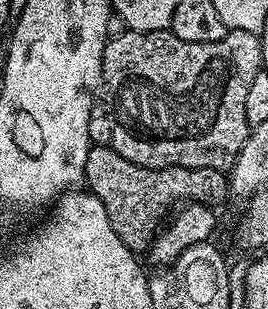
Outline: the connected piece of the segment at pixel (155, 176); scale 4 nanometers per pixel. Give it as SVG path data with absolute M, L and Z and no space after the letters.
M91 145L84 182L90 185L87 186L89 193L95 194L100 204L104 204L104 212L108 212L112 228L116 228L116 236L120 236L127 248L135 252L149 250L150 243L175 208L188 202L218 208L228 198L228 178L223 171L183 166L169 166L159 170L144 168L124 160L124 156L112 152L107 146Z

